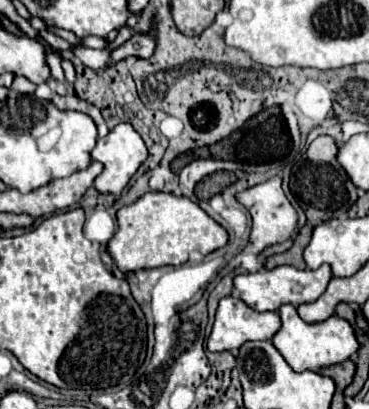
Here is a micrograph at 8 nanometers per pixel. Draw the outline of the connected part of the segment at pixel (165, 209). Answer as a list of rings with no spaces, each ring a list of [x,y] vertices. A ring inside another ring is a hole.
[[[147,192],[133,204],[119,208],[117,224],[119,224],[119,228],[113,234],[113,238],[109,240],[107,250],[121,272],[135,272],[141,268],[157,268],[157,266],[167,266],[167,264],[181,266],[187,262],[187,258],[193,250],[197,250],[201,254],[209,254],[227,244],[225,228],[219,226],[205,210],[201,210],[199,204],[191,202],[185,196],[175,196],[175,194],[167,194],[167,192]]]

